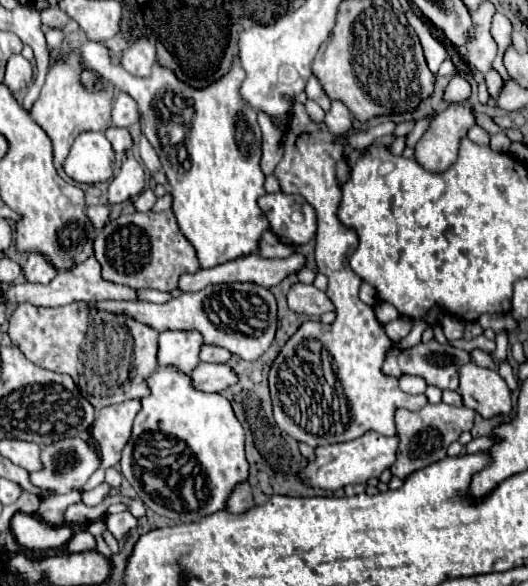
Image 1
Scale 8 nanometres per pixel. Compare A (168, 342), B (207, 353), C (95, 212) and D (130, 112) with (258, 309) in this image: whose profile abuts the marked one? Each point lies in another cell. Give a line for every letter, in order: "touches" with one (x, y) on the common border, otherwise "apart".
A: touches (186, 329)
B: touches (219, 346)
C: apart
D: apart

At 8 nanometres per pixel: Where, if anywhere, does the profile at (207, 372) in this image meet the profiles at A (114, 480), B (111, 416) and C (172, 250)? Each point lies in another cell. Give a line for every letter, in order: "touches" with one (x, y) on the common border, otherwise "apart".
A: apart
B: apart
C: apart

